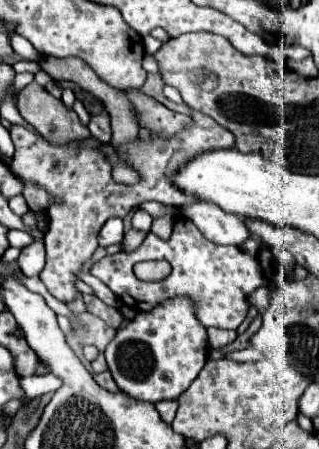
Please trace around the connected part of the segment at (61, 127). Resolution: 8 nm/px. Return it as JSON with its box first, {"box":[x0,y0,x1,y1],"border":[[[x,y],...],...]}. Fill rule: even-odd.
{"box":[19,83,89,143],"border":[[[39,83],[19,91],[19,113],[51,143],[67,143],[75,139],[87,139],[89,129],[79,121],[73,109],[67,109],[61,99],[55,99]]]}

